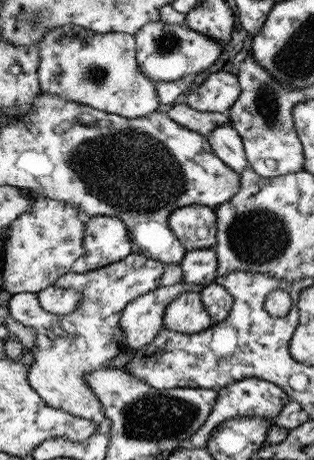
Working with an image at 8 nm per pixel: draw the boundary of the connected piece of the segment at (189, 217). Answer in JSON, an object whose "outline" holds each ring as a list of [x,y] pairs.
{"outline":[[[193,205],[168,216],[171,232],[187,252],[210,249],[218,239],[218,214],[214,208]]]}

